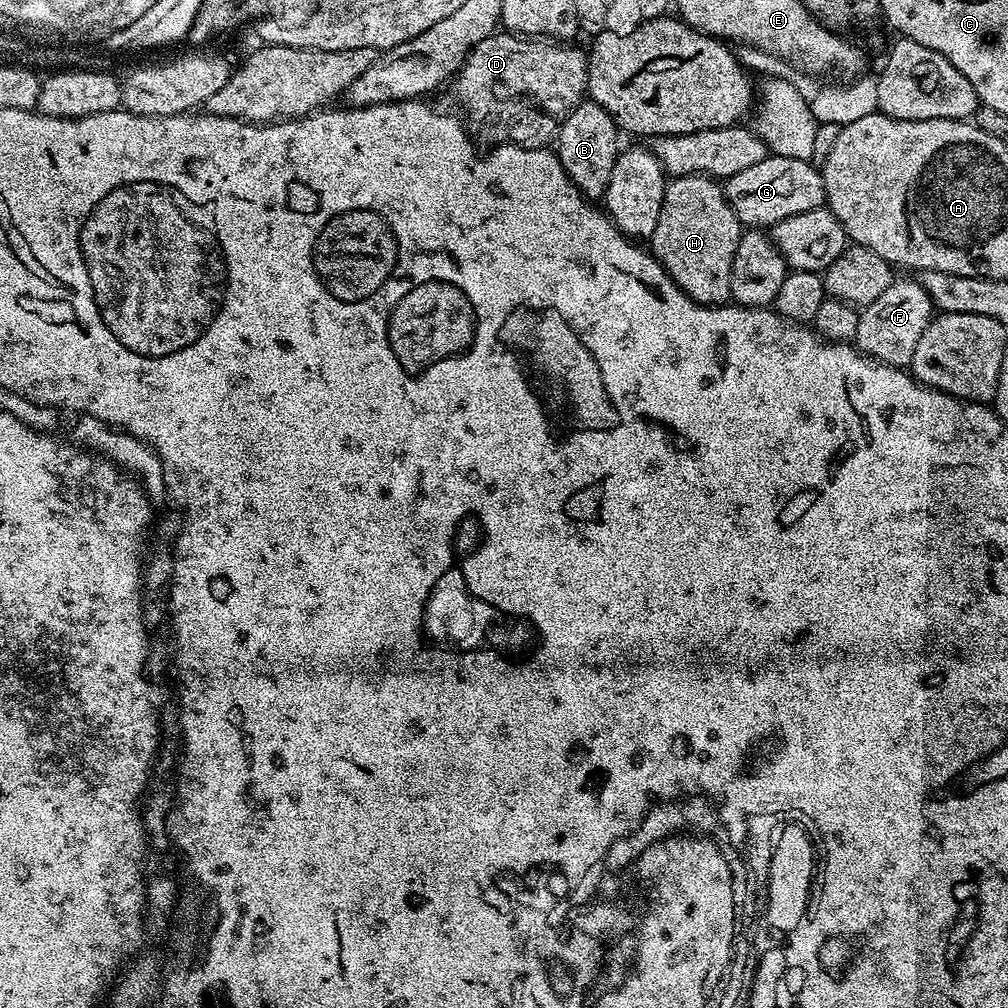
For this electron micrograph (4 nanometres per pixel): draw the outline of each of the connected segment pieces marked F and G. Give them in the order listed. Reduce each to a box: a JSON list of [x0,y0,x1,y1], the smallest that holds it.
[[855,279,934,369],[722,154,826,230]]

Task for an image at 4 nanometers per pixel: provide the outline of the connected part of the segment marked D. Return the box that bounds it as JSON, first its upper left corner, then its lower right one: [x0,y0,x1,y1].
[451,30,588,148]

